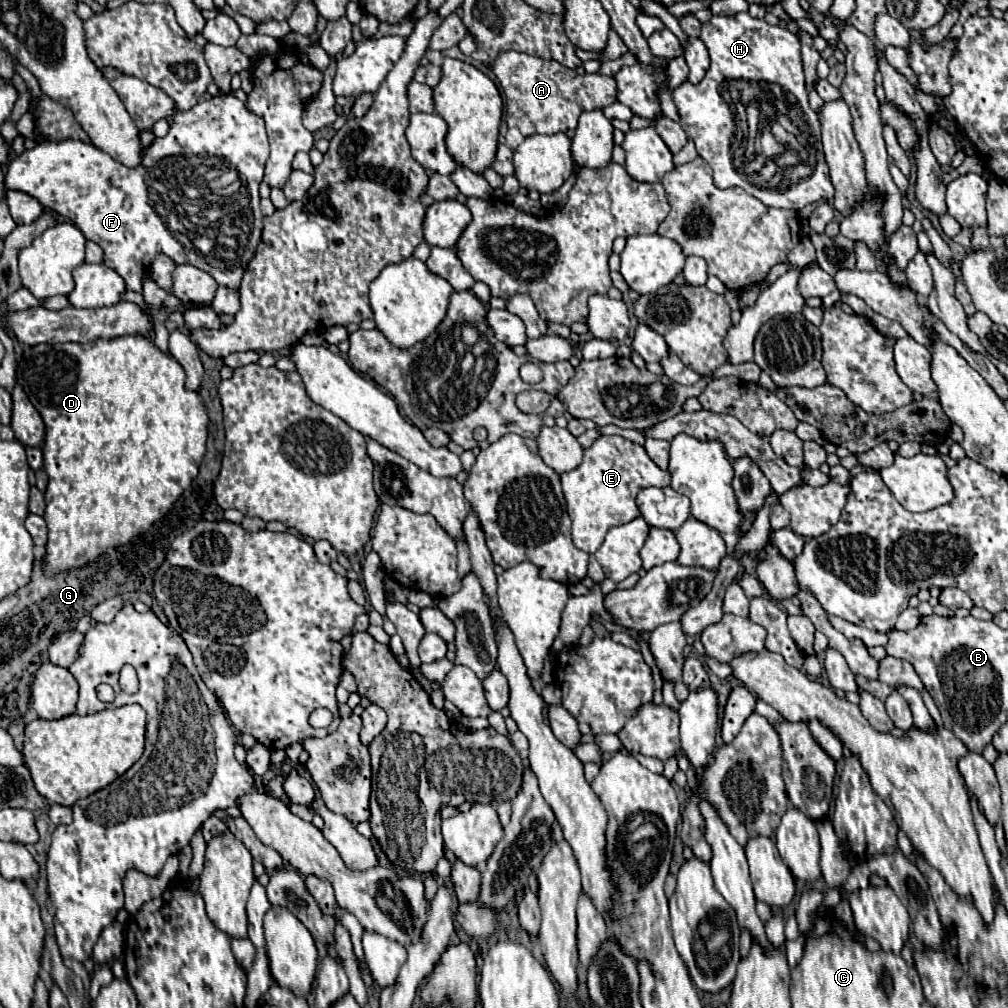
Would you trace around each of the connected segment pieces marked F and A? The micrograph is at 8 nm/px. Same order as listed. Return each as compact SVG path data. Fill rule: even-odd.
M220 94L220 96L214 96L210 100L202 100L198 102L194 108L190 108L188 112L178 112L176 116L172 116L170 120L170 132L164 136L164 138L156 138L156 142L144 150L144 158L142 158L142 164L138 168L126 168L124 164L116 162L114 158L110 158L108 154L104 154L102 150L94 148L92 144L84 144L84 142L78 142L78 140L62 140L62 142L40 142L38 146L34 146L32 150L26 150L22 156L14 158L10 164L8 164L8 170L6 170L6 190L20 190L24 194L30 194L32 198L36 198L44 208L60 214L62 218L70 220L72 224L76 224L82 234L96 242L102 250L104 250L104 264L112 270L116 270L124 282L126 282L126 288L128 290L134 290L134 292L142 292L142 274L148 272L152 260L156 254L164 252L166 256L170 256L176 264L192 264L204 272L208 272L220 286L230 286L230 288L238 288L240 286L240 280L242 280L242 274L248 266L248 262L252 260L252 256L256 254L256 248L258 248L258 242L260 242L260 232L262 232L262 214L260 214L260 194L258 194L258 186L264 178L264 164L268 160L268 154L270 154L270 146L268 146L268 136L266 136L266 130L264 130L264 122L262 118L258 118L256 114L248 112L244 102L238 100L234 94ZM198 242L212 242L210 250L206 248L206 252L202 252L198 248Z
M500 52L492 64L504 96L506 96L506 124L520 128L522 136L556 134L576 128L578 116L584 110L606 108L616 100L616 82L612 76L578 74L554 60L542 60L522 52Z

